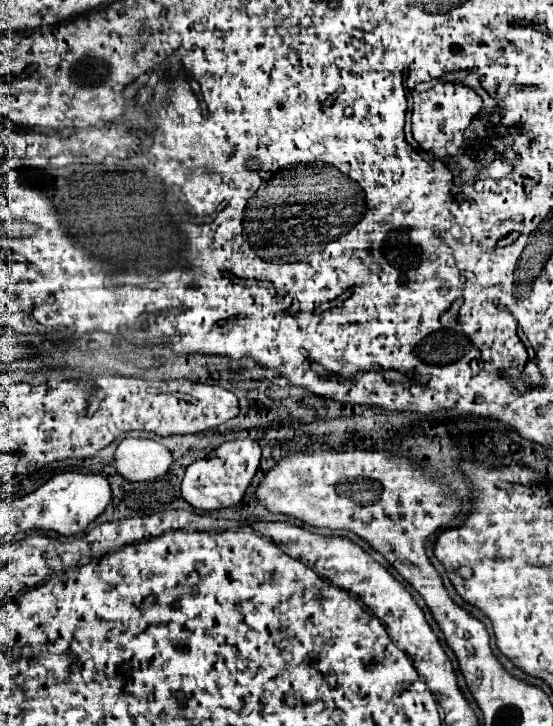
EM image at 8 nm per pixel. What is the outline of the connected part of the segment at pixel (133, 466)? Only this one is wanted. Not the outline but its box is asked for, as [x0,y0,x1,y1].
[116,438,170,482]

